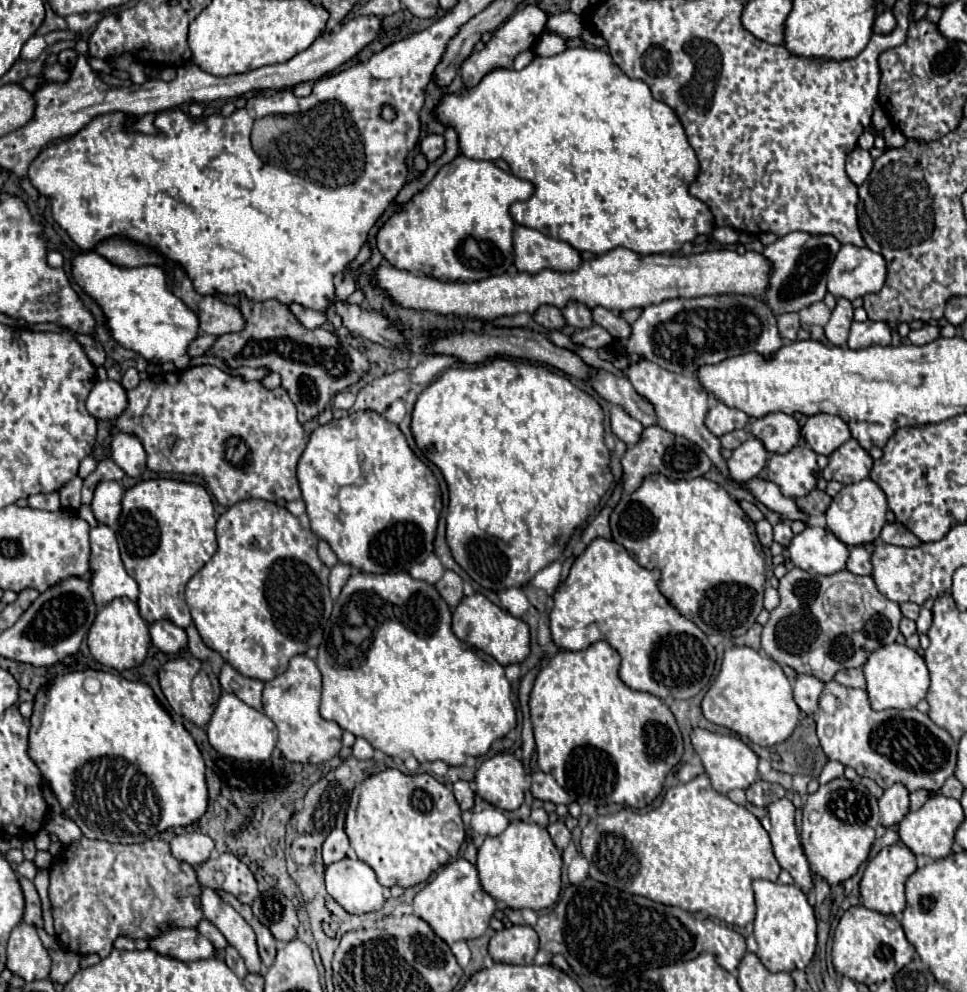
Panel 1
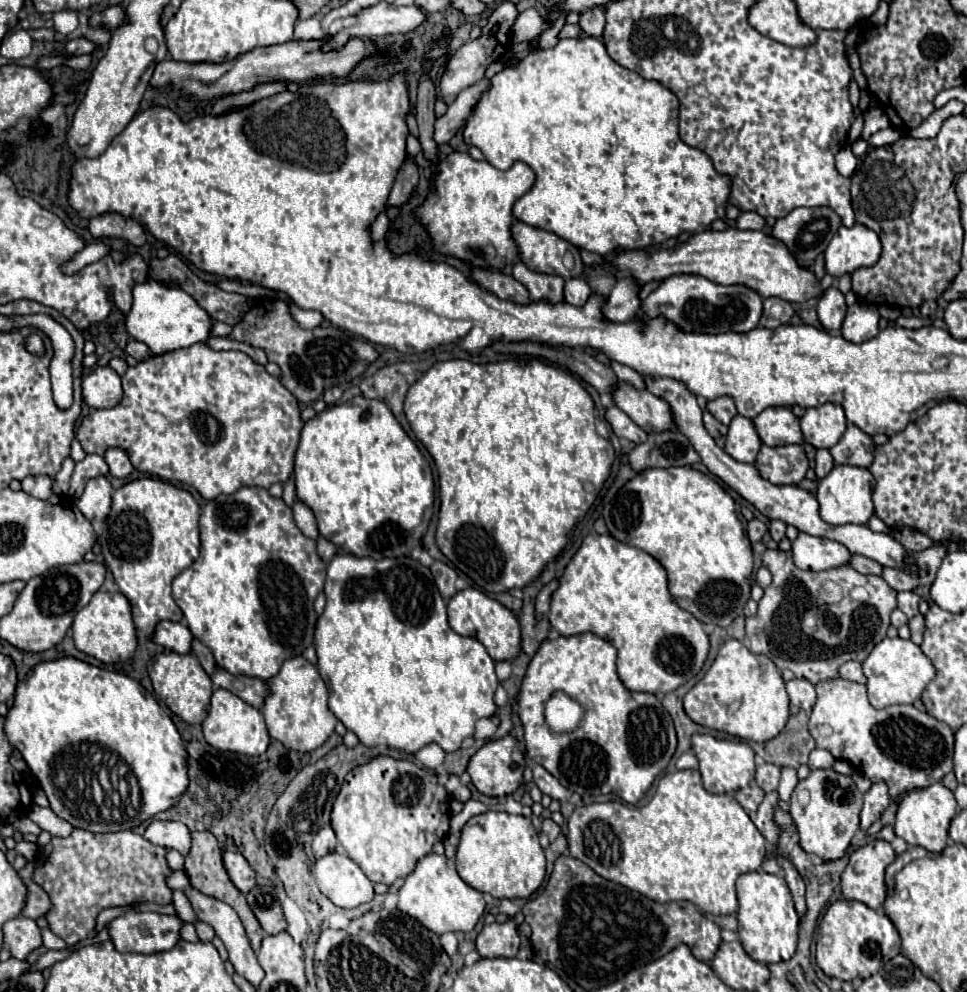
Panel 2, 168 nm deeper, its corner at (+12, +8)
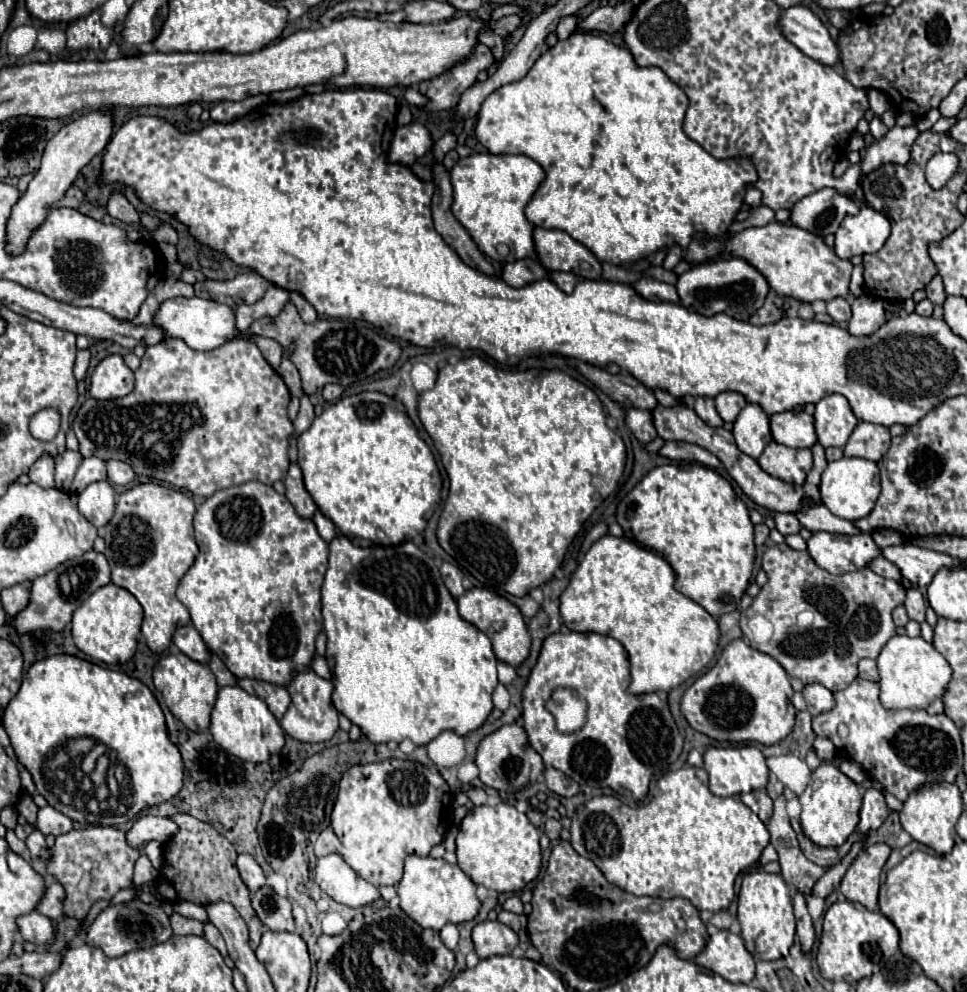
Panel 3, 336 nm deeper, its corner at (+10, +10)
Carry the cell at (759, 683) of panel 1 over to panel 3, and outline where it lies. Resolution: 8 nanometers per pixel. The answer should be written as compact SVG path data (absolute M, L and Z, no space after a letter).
M733 640L725 646L715 666L697 678L683 694L681 712L695 730L709 738L771 746L783 740L793 728L797 710L791 704L791 696L789 676L777 660L751 648L743 640Z

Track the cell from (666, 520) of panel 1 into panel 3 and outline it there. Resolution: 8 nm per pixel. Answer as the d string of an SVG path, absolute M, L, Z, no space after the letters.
M697 462L657 466L617 504L615 518L629 540L655 550L669 562L677 574L675 588L703 606L713 618L735 612L739 608L741 596L745 594L753 574L754 525L747 506L737 498L733 486L723 476Z

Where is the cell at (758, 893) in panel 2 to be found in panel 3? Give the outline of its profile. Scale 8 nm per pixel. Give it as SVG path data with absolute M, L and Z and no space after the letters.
M749 872L743 876L739 890L737 920L741 924L741 938L745 948L757 960L779 960L789 954L795 940L795 916L793 902L785 880L779 874L769 872Z

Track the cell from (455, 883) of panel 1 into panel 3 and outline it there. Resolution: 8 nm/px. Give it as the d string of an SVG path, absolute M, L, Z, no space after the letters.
M407 856L405 874L399 882L397 894L401 898L403 912L421 928L441 930L445 924L469 922L479 914L481 908L481 900L477 898L477 884L457 864L449 864L443 858Z

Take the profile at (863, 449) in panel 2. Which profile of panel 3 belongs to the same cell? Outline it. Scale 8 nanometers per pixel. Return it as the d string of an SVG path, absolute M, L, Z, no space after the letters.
M859 422L849 436L849 442L843 446L845 456L857 456L871 462L879 462L889 450L889 428L881 424Z

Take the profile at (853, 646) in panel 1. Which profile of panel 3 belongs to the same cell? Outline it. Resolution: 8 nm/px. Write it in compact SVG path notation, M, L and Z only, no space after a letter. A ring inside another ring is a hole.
M785 542L765 550L763 570L769 582L753 598L751 608L741 612L741 628L747 628L747 618L753 614L769 618L775 624L775 634L767 644L755 644L755 648L775 658L789 676L799 678L803 684L817 682L831 692L847 688L857 678L857 662L861 658L877 658L889 638L895 636L891 612L905 600L905 588L899 582L881 578L869 568L831 576L807 552L793 550ZM831 580L845 582L847 588L831 586ZM803 610L815 614L813 626L807 630L795 626L797 614Z

